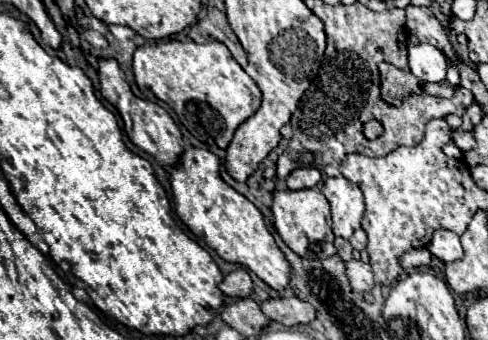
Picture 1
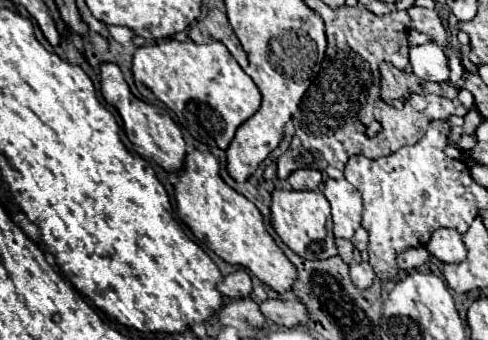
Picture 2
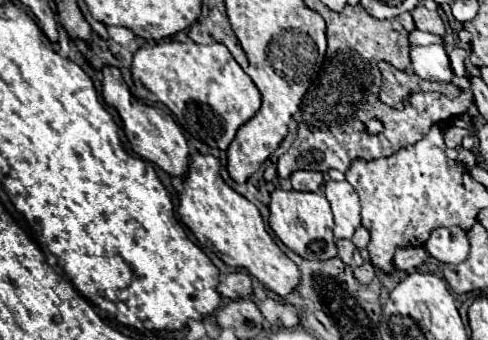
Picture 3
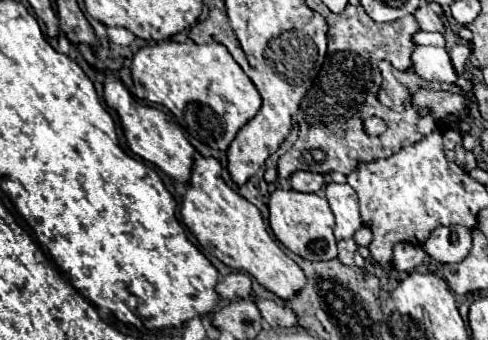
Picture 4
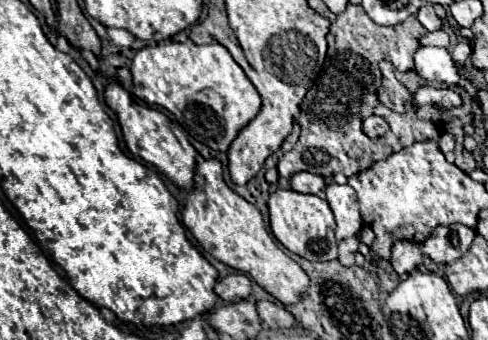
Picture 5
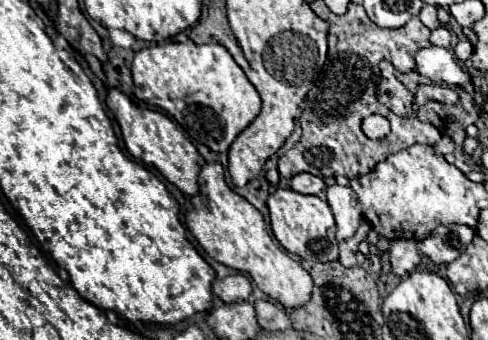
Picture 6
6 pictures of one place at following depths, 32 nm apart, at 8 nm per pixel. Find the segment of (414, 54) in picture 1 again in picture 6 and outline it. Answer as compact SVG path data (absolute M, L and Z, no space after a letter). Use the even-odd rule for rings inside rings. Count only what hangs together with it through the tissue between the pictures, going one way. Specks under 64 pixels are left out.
M438 46L422 48L416 54L416 70L438 84L448 84L448 86L454 84L462 88L472 84L470 74L462 70L460 62L448 48L438 48Z

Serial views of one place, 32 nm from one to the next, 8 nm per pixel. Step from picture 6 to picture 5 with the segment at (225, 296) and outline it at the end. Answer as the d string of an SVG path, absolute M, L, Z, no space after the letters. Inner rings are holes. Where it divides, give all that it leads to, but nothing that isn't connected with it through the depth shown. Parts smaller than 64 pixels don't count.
M228 274L226 278L218 280L214 286L214 292L218 298L222 298L224 302L238 302L238 300L246 300L252 294L250 288L250 278L246 274Z

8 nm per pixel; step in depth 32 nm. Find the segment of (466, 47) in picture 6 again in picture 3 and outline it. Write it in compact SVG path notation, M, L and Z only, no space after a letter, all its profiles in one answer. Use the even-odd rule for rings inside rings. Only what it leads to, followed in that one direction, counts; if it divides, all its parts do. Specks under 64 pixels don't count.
M454 46L448 56L450 56L450 64L452 64L452 70L454 70L454 76L456 78L462 78L464 72L466 72L464 60L468 58L468 50L464 50L462 46Z

